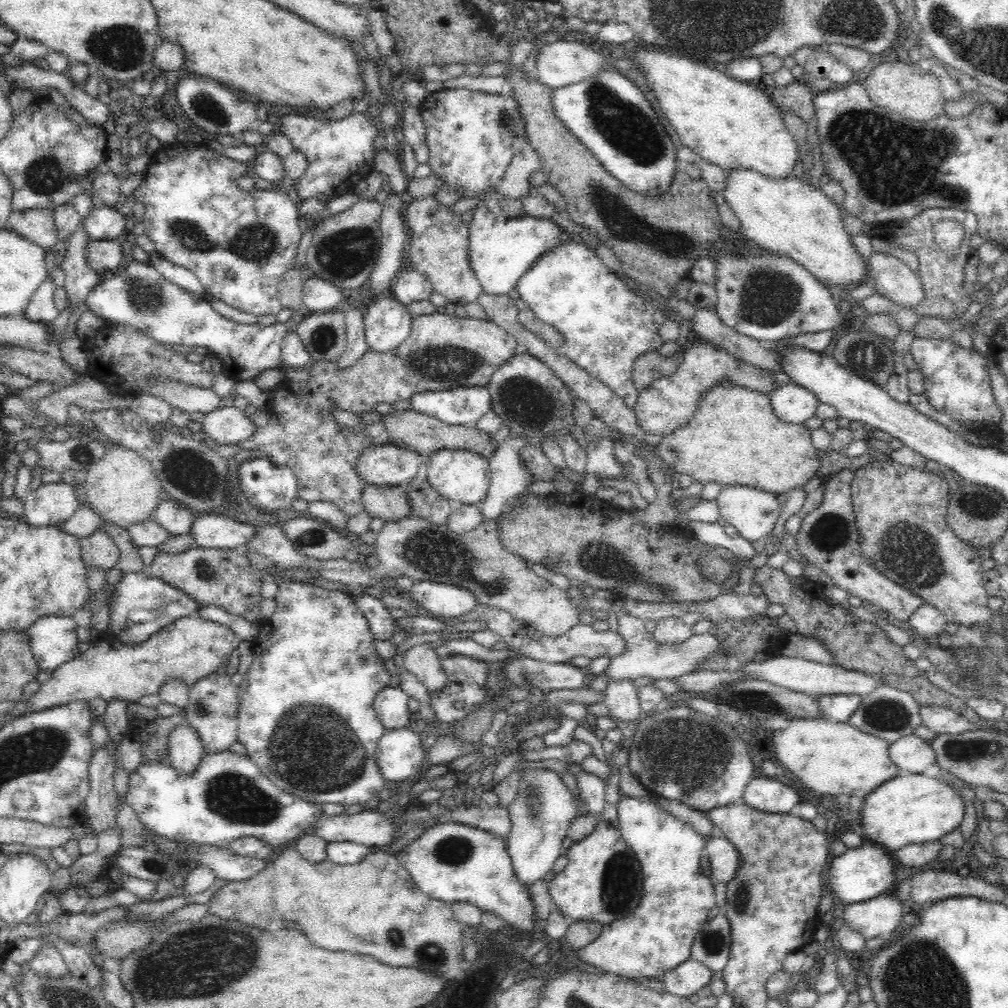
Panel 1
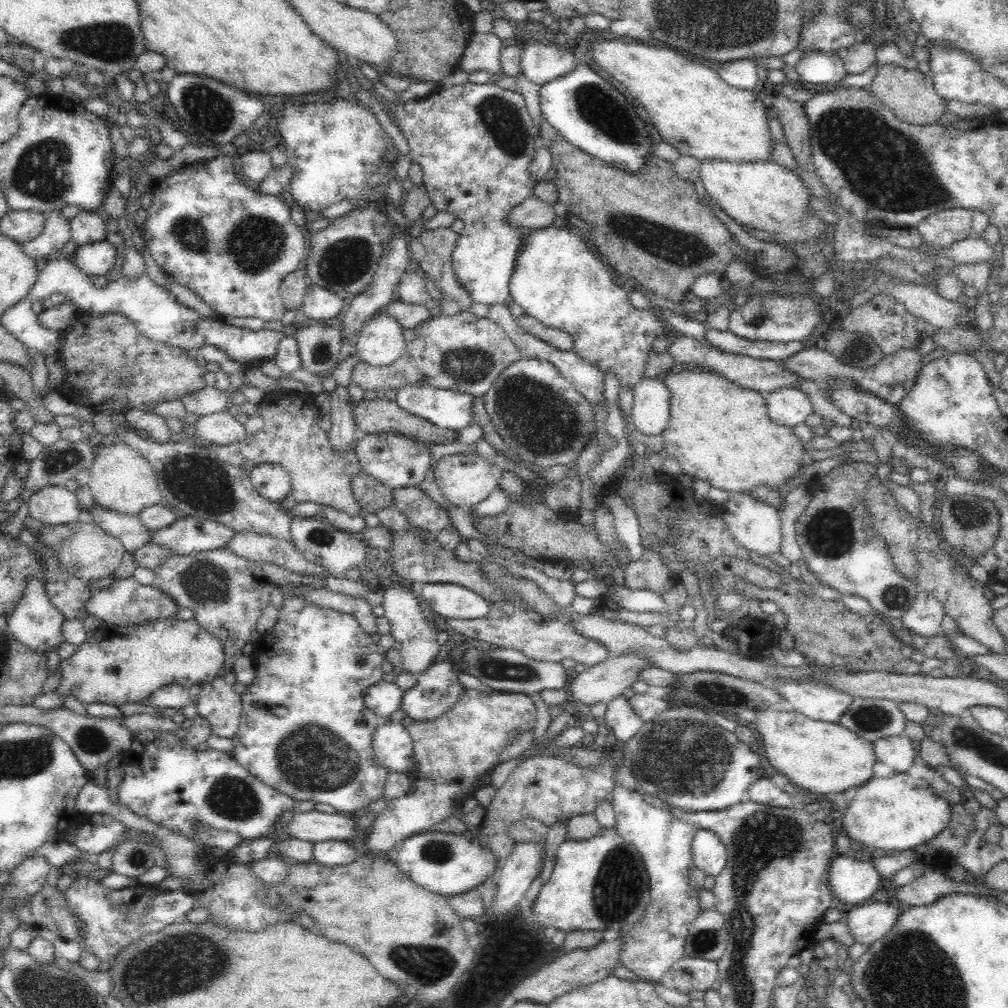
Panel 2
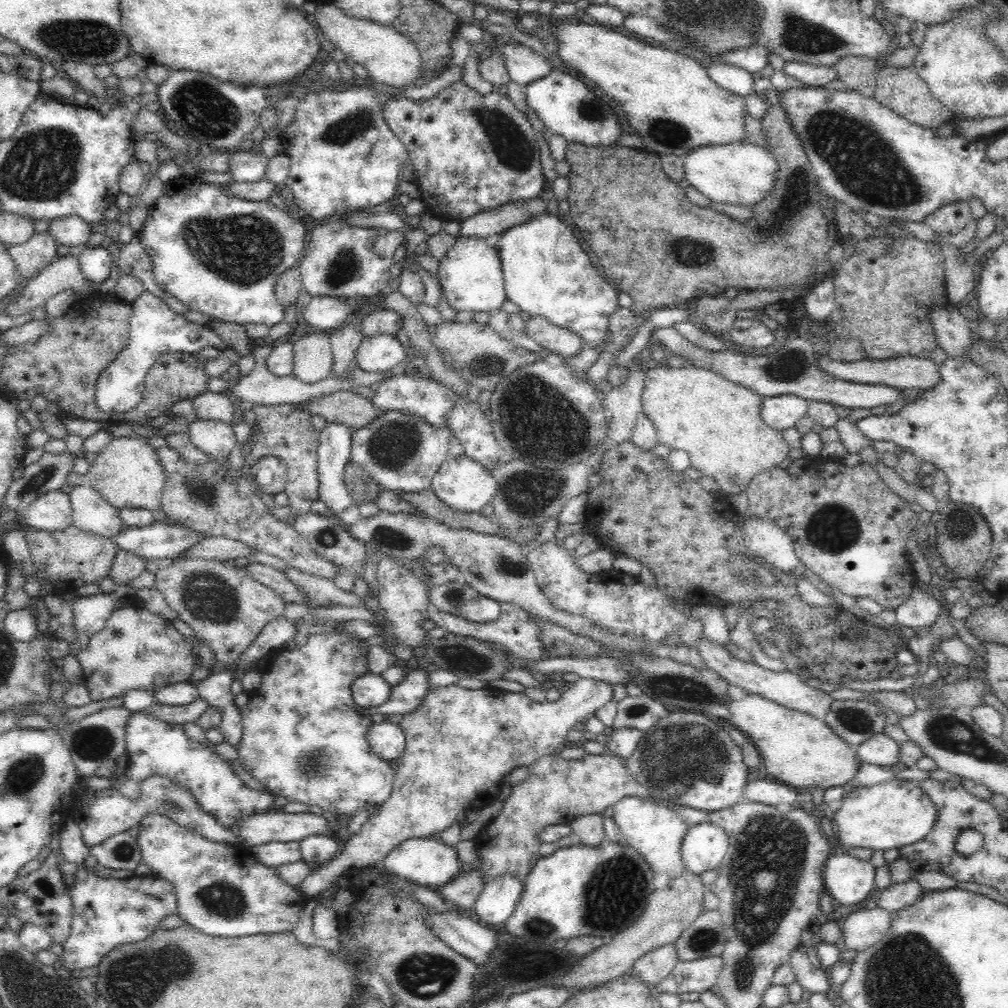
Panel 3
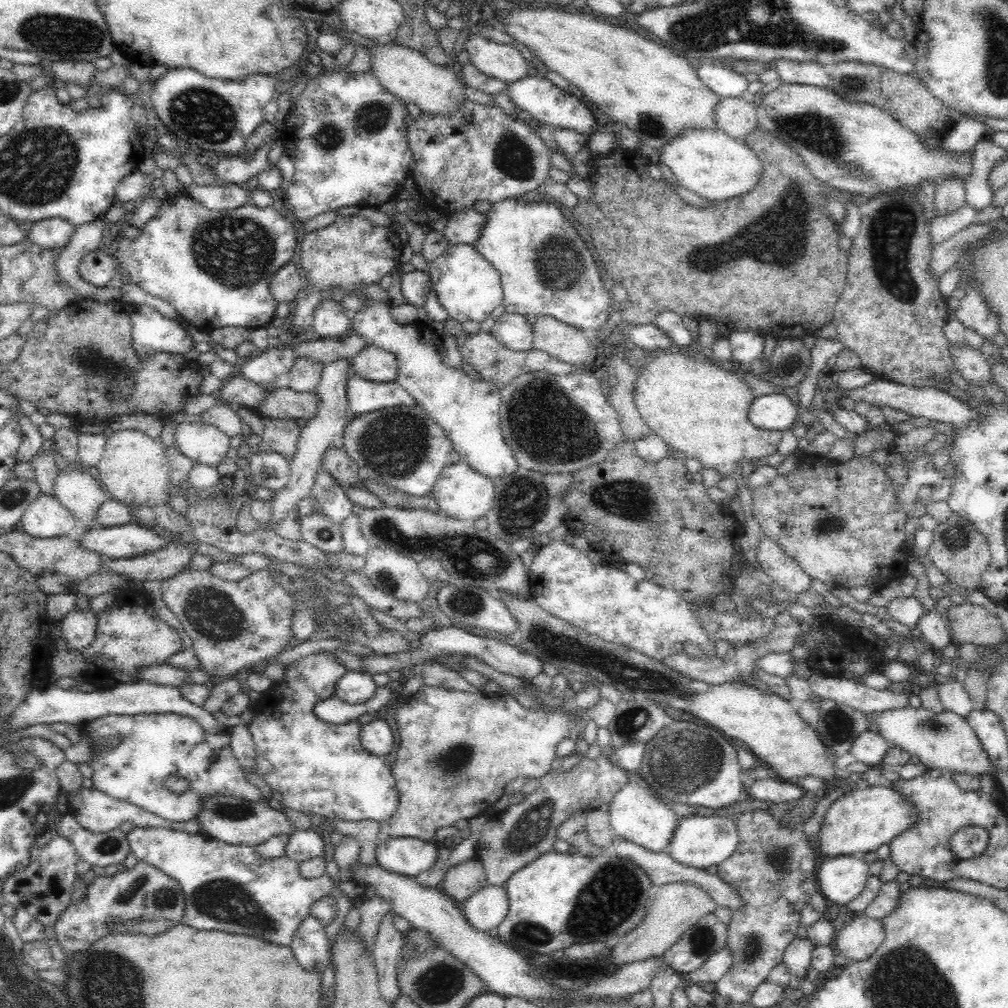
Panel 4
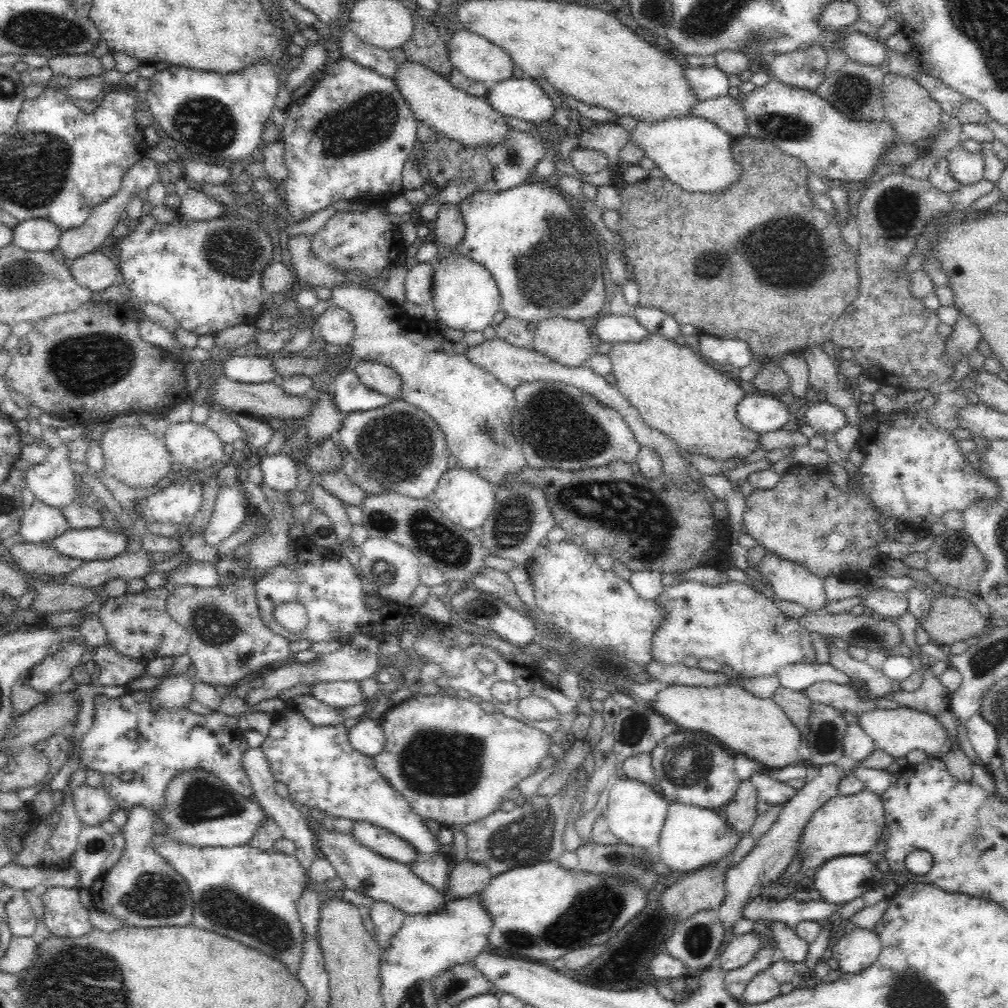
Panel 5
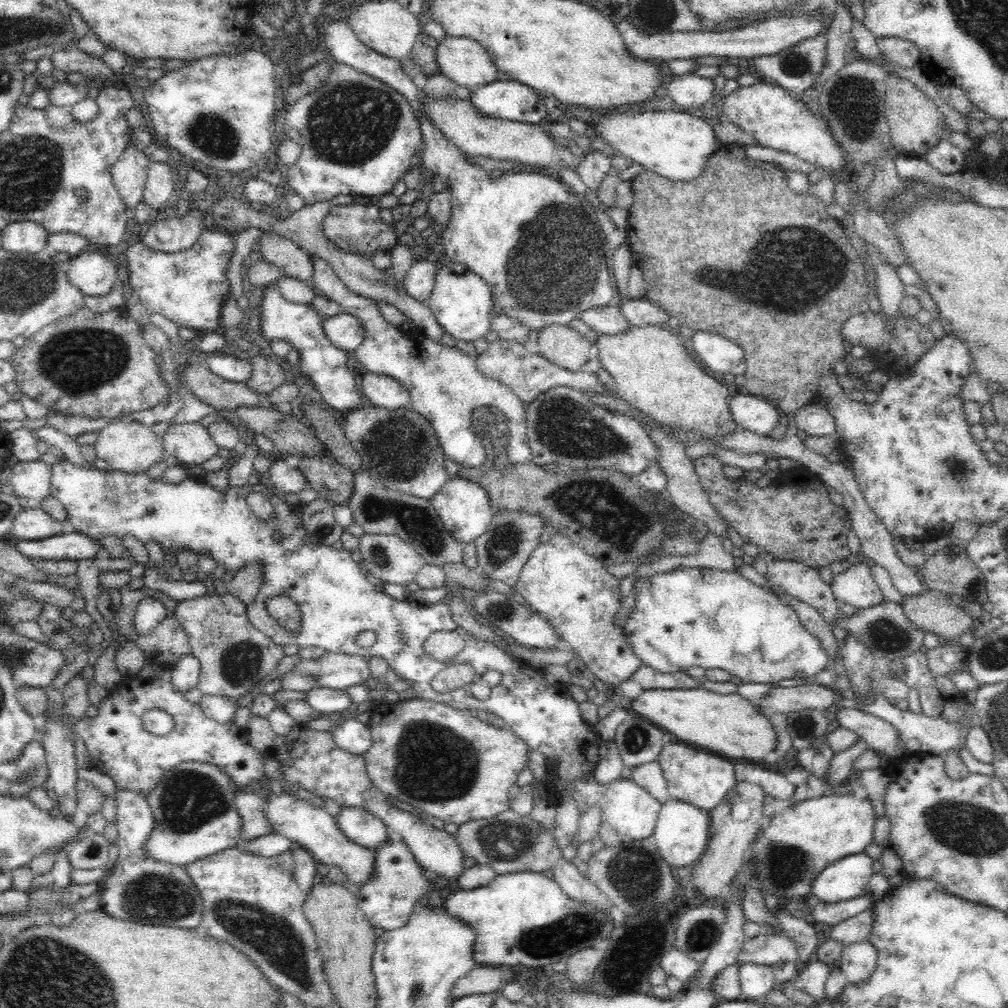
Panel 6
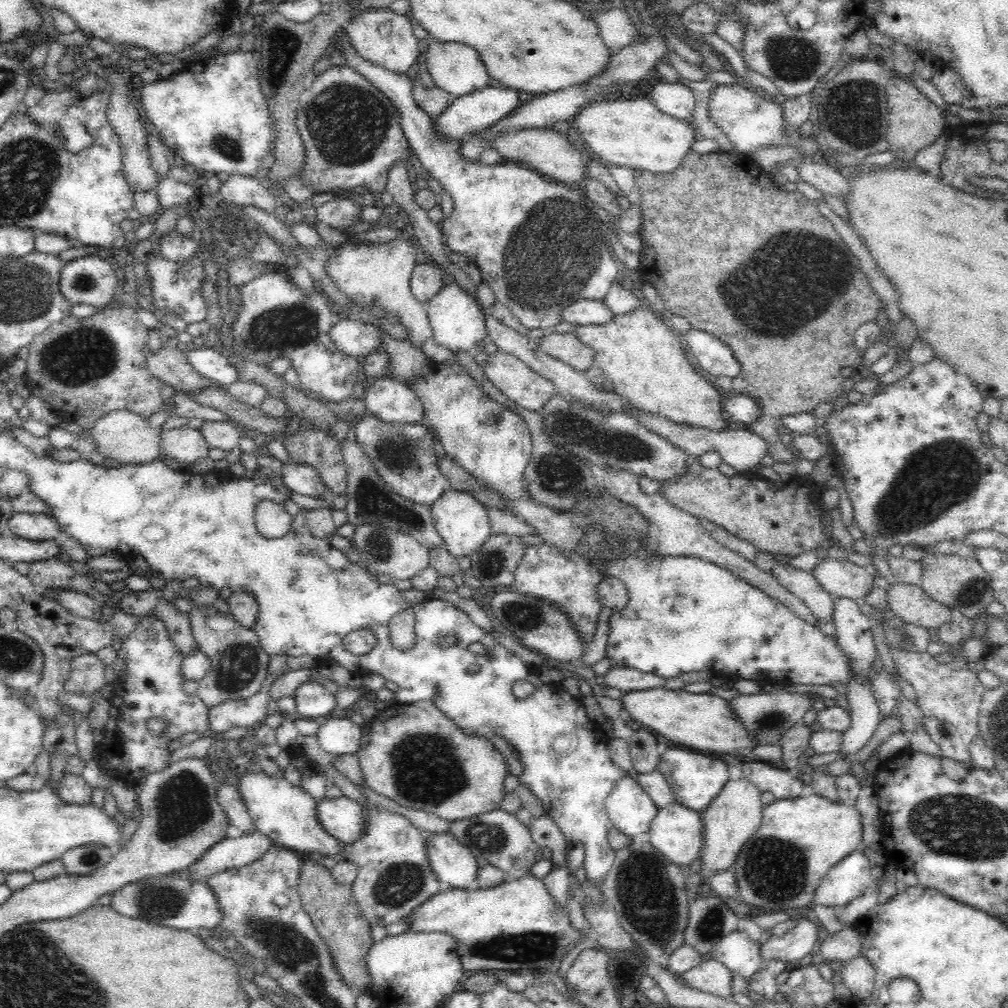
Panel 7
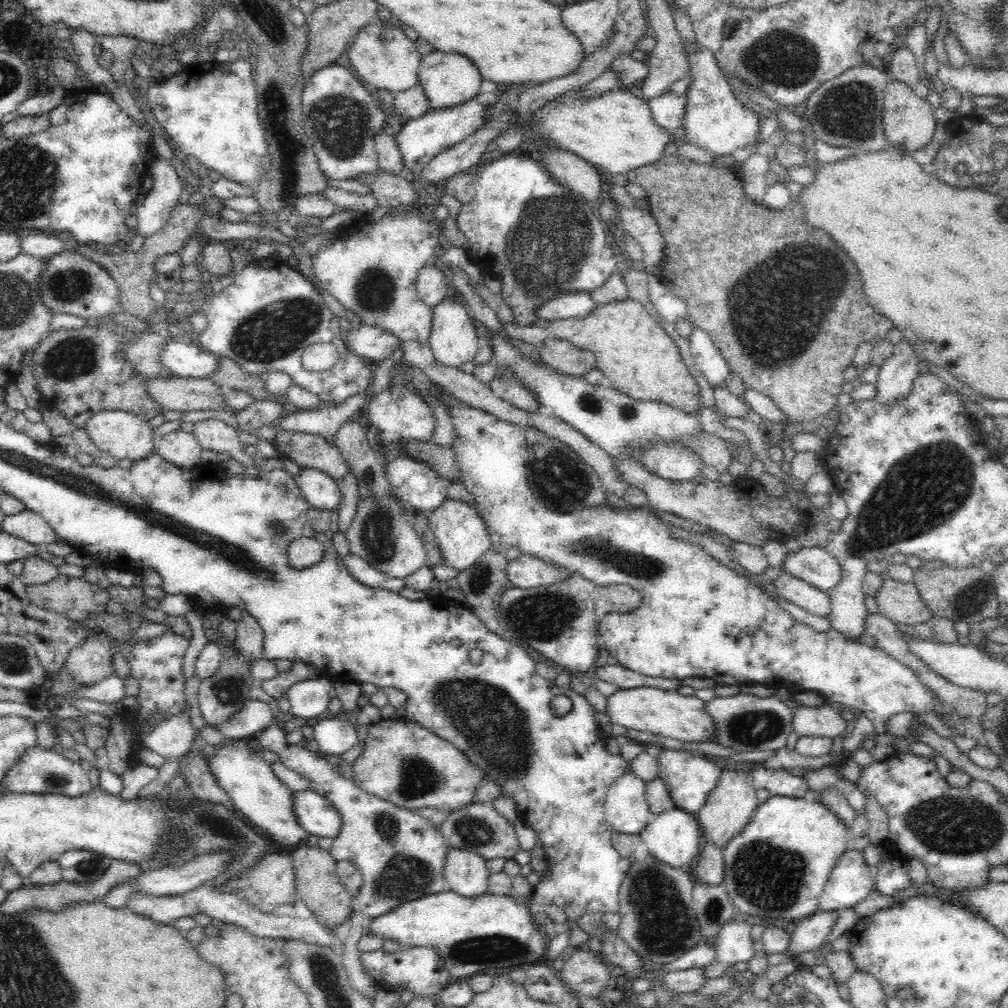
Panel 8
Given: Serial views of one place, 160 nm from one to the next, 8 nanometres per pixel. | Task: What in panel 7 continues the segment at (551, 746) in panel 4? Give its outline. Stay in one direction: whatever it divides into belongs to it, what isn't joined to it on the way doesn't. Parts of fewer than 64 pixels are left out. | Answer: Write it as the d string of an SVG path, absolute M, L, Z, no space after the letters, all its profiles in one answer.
M434 701L399 704L398 714L388 720L382 719L380 709L371 724L369 735L368 745L356 752L364 784L400 806L432 812L440 818L454 822L460 818L470 818L474 814L498 809L507 793L502 787L506 774L504 756L488 739L462 733L452 720L440 712Z

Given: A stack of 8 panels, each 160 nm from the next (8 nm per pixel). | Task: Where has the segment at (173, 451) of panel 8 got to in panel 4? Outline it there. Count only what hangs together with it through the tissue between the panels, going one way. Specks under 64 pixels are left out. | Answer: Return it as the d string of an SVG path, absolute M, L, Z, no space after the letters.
M198 422L176 425L173 430L175 450L195 464L217 468L226 457L230 447L230 437L216 427Z

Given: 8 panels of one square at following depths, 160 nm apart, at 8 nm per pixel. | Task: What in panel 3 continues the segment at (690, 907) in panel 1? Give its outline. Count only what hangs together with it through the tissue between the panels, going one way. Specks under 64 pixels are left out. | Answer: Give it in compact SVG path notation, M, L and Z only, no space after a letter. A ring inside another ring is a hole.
M627 796L613 804L613 819L622 836L622 842L634 847L654 872L663 872L669 878L676 878L687 872L680 855L680 844L687 825L676 811L651 801L650 798ZM668 944L644 954L632 968L642 983L656 989L668 978L668 974L672 973L678 962L675 944Z

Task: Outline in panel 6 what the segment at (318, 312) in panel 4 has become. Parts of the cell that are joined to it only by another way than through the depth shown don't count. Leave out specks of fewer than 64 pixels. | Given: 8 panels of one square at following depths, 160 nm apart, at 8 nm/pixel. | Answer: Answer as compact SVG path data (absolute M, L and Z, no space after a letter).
M348 313L324 318L323 329L330 342L346 353L355 351L365 339L362 321Z

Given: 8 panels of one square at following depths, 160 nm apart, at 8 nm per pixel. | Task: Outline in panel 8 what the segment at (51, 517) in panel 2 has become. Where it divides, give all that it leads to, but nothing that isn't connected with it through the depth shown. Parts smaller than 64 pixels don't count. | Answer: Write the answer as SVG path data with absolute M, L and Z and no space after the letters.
M30 510L5 516L2 532L21 538L30 544L50 544L56 540L56 533L38 514Z

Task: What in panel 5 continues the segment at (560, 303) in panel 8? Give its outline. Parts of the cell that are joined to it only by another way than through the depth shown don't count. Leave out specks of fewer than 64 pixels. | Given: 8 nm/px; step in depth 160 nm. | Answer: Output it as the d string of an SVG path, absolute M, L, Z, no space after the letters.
M610 312L601 313L592 329L596 341L608 341L610 344L638 342L649 333L633 316L618 316Z

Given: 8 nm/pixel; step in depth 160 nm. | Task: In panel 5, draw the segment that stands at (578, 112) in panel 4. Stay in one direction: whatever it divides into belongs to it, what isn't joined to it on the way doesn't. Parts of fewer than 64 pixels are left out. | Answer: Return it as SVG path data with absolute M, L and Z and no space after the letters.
M512 76L491 84L485 97L502 116L531 123L552 120L556 112L552 100L532 78Z

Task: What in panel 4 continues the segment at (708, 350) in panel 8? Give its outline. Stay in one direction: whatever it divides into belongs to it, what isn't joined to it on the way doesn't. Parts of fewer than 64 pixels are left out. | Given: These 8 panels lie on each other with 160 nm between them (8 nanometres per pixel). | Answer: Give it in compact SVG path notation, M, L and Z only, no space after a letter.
M733 330L725 337L730 343L732 358L737 366L753 367L764 350L765 338L756 331Z

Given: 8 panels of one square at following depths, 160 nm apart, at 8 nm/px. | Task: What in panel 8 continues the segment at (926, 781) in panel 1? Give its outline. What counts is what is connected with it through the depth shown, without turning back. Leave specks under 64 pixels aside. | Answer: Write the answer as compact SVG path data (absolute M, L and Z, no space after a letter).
M770 795L763 803L756 806L748 824L732 836L722 848L724 855L724 880L733 908L739 917L761 917L764 919L800 920L819 911L819 896L828 880L831 870L844 851L848 828L832 811L819 800L806 802L802 798Z

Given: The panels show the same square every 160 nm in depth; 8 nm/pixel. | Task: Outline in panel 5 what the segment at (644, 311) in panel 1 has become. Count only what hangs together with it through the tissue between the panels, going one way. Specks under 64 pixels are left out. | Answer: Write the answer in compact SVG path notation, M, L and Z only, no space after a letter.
M546 180L541 182L526 181L520 182L518 186L512 186L508 190L500 190L500 192L476 189L470 196L457 204L458 209L460 209L460 217L464 219L464 237L452 251L480 263L494 277L500 293L500 308L506 313L506 316L518 318L527 323L534 322L537 325L540 321L549 318L562 317L571 321L579 321L590 318L590 316L600 316L601 313L605 312L610 290L604 288L604 280L602 279L602 252L598 249L600 240L595 238L594 229L586 219L576 214L576 211L568 205L568 201L564 199L562 193L561 190L548 185Z

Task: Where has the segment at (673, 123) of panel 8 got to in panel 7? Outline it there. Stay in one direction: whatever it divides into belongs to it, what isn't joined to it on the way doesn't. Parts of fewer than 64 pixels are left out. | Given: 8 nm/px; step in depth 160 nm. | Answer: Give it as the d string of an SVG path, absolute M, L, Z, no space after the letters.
M663 81L653 89L650 100L660 112L682 121L692 119L696 100L688 87Z

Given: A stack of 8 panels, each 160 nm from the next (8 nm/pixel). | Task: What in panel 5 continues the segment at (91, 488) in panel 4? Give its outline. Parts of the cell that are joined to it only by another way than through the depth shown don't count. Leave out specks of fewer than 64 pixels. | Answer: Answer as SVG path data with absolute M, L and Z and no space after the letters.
M72 439L62 442L60 447L50 449L48 456L41 464L33 464L25 472L26 489L35 496L35 501L44 502L47 506L60 509L81 500L79 492L75 490L75 472L70 466L69 446Z

